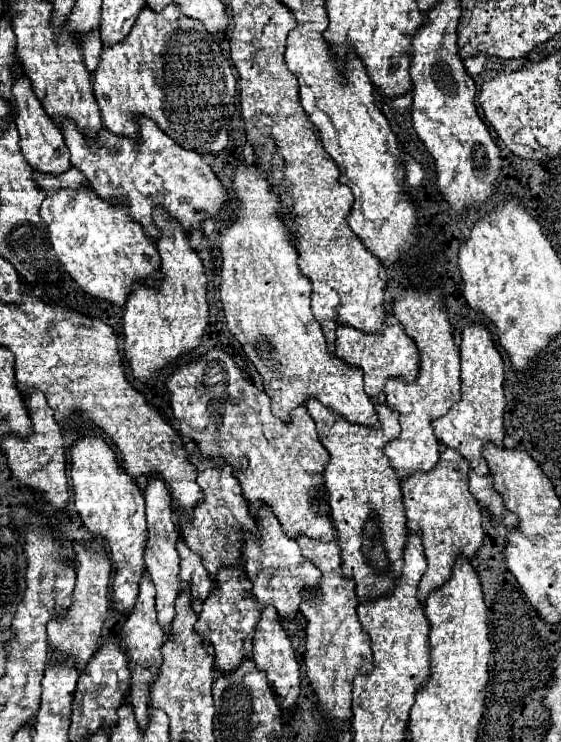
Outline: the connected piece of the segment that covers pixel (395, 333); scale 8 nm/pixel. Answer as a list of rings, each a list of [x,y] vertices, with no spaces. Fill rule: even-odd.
[[[389,323],[383,333],[369,335],[369,333],[357,333],[357,329],[351,329],[347,325],[341,325],[337,331],[337,351],[335,355],[357,369],[363,371],[365,377],[365,393],[375,401],[385,401],[385,381],[391,377],[403,379],[403,381],[415,381],[419,375],[419,353],[415,343],[403,333],[403,327],[399,323]]]

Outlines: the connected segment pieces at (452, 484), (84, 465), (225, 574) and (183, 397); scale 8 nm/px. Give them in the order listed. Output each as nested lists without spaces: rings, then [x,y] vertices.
[[[441,449],[441,459],[431,473],[415,473],[411,479],[401,483],[407,529],[421,535],[421,545],[427,559],[427,571],[419,585],[419,601],[423,605],[431,591],[439,589],[443,583],[447,583],[447,579],[451,579],[451,571],[459,555],[471,561],[483,545],[485,533],[481,529],[481,507],[469,493],[467,471],[467,461],[459,457],[455,449]]]
[[[83,437],[71,449],[71,481],[73,481],[73,501],[75,509],[85,525],[85,529],[103,539],[109,547],[111,561],[115,565],[113,575],[113,597],[111,607],[117,613],[129,615],[131,605],[137,601],[139,581],[145,573],[145,541],[147,541],[147,525],[145,525],[145,501],[137,487],[137,483],[121,471],[119,461],[111,447],[103,443],[101,437]]]
[[[221,569],[217,577],[217,585],[211,597],[203,603],[203,611],[195,623],[195,631],[215,649],[215,669],[219,673],[235,671],[247,657],[253,655],[253,633],[259,623],[257,605],[251,593],[253,585],[247,581],[243,569]]]
[[[213,347],[199,361],[179,367],[167,379],[167,389],[181,435],[193,439],[203,457],[217,469],[223,465],[233,467],[233,477],[241,483],[251,515],[255,515],[261,505],[267,505],[273,509],[287,537],[297,539],[299,535],[307,535],[323,541],[335,539],[333,525],[327,519],[329,513],[319,509],[321,503],[317,499],[325,493],[323,469],[329,463],[329,453],[321,445],[315,421],[307,409],[297,407],[291,423],[279,421],[271,413],[271,399],[245,379],[233,359],[219,347]]]

